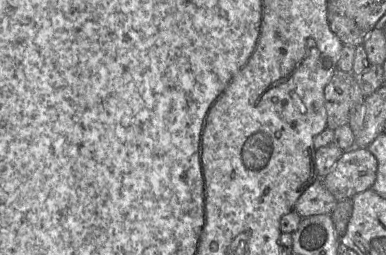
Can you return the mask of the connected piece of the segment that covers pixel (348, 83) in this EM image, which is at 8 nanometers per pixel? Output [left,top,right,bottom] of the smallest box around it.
[324,69,358,130]

